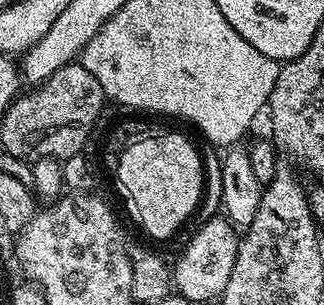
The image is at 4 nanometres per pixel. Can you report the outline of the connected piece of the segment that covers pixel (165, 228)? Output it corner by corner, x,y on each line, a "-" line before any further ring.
157,132
150,139
138,139
118,154
116,177
136,208
140,225
156,241
172,237
191,215
204,189
204,165
200,153
180,133

